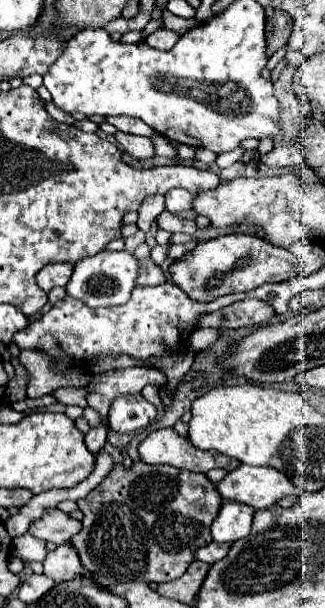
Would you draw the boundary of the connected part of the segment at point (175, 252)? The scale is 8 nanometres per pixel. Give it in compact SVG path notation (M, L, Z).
M192 241L186 244L172 244L168 250L168 258L170 257L172 260L177 260L187 252L190 252L197 244L198 241Z

